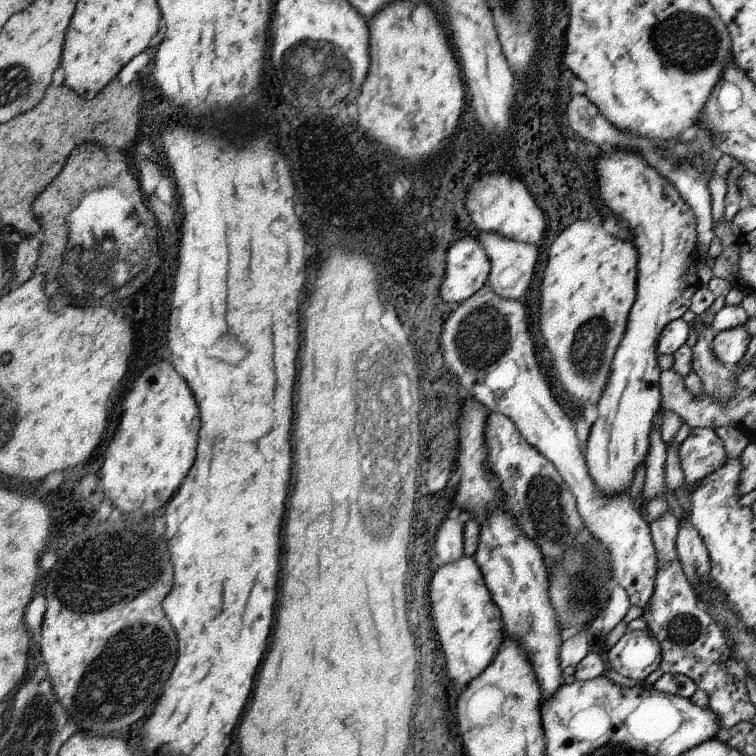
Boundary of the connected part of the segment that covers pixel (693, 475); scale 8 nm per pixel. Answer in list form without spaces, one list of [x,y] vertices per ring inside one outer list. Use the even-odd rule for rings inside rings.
[[[693,428],[677,448],[687,486],[693,486],[697,480],[705,480],[711,472],[723,468],[727,460],[733,460],[727,454],[727,444],[723,444],[715,430],[717,428]]]

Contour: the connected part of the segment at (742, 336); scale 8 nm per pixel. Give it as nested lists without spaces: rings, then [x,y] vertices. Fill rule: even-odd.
[[[733,328],[733,330],[721,332],[713,338],[711,350],[713,350],[715,358],[719,358],[719,362],[733,368],[743,358],[749,340],[751,338],[749,338],[745,328]]]

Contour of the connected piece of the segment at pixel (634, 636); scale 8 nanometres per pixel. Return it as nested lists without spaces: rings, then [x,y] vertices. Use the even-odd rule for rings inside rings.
[[[629,630],[607,652],[609,668],[625,678],[643,680],[661,666],[661,642],[651,630]]]

